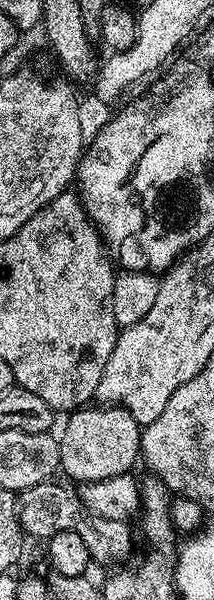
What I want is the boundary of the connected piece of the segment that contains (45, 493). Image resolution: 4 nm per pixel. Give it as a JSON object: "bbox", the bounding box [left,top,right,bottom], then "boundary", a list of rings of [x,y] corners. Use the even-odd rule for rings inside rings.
{"bbox":[17,479,131,565],"boundary":[[[59,479],[42,481],[37,487],[29,487],[18,494],[17,508],[19,510],[19,522],[24,534],[28,538],[40,537],[46,539],[57,535],[57,531],[77,531],[89,547],[89,555],[92,562],[107,565],[110,561],[123,563],[131,553],[131,529],[127,521],[114,521],[113,519],[101,519],[101,515],[93,515],[85,507],[76,490],[70,484],[62,485]],[[68,485],[68,486],[67,486]]]}

